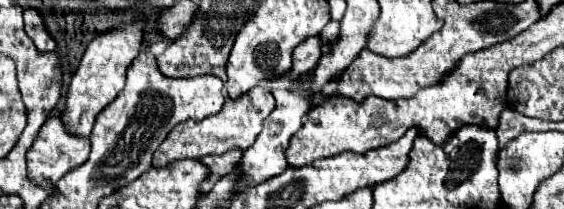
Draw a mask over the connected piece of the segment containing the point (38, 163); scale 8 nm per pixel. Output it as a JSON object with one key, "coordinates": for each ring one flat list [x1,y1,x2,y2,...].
{"coordinates":[[60,116,48,118,44,122,44,126,40,128,32,148,26,154,28,178,34,184,42,184,44,180,58,182,68,170,72,170,74,166,82,166,82,162,86,162,88,154,90,154,90,140,88,138,76,138,76,136,68,134,62,120,60,120]]}

